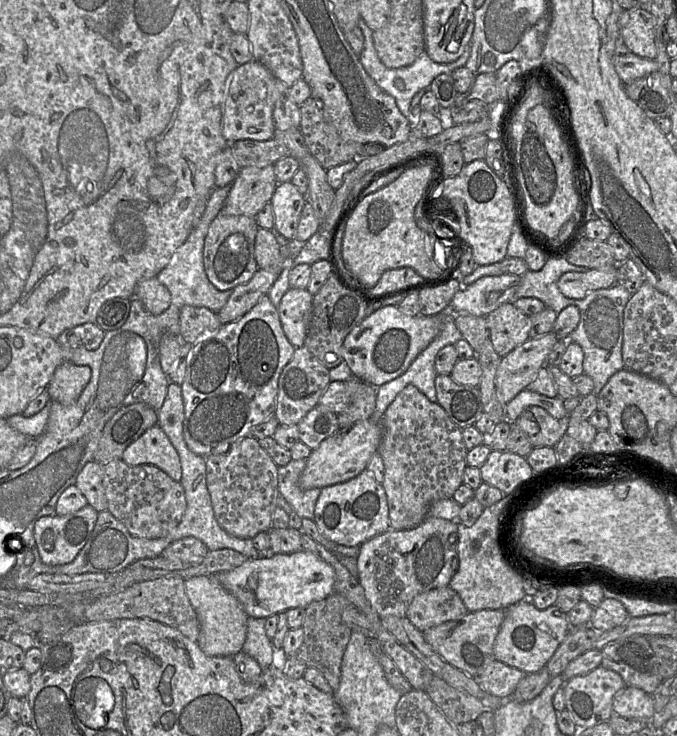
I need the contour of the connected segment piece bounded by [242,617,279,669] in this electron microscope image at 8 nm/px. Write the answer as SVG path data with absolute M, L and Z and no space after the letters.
M266 618L247 619L246 640L242 651L254 658L262 669L275 665L279 655L265 632Z

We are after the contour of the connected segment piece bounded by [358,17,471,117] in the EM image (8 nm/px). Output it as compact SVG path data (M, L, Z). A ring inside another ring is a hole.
M360 17L358 26L364 36L364 48L359 56L360 62L365 71L376 82L376 84L387 94L395 98L396 104L400 112L405 116L409 116L412 98L421 90L429 88L432 81L441 74L451 74L455 69L465 66L470 56L471 41L467 45L463 54L454 62L449 64L440 64L434 62L425 52L422 53L411 65L390 69L387 68L379 59L373 42L373 31L366 25Z

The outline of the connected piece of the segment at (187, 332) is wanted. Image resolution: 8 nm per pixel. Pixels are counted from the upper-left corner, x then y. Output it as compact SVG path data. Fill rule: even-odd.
M187 305L180 311L179 325L181 340L194 344L203 335L216 332L223 324L216 312Z

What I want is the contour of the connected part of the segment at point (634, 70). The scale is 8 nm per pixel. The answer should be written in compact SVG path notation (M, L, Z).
M621 34L613 52L612 63L622 83L630 83L658 71L658 64L654 59L641 58L629 51L621 39Z

